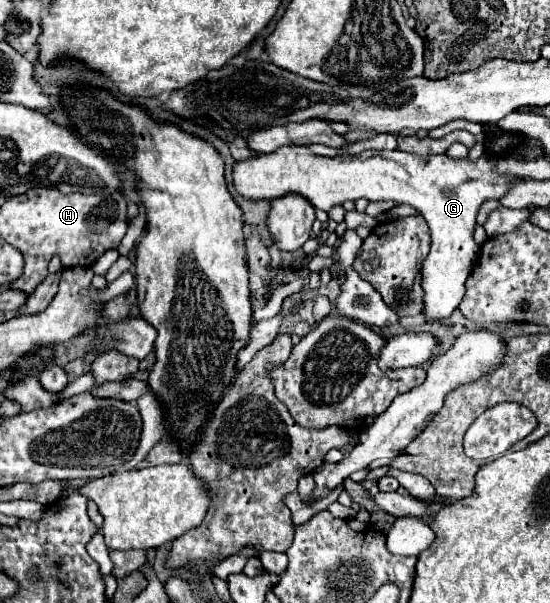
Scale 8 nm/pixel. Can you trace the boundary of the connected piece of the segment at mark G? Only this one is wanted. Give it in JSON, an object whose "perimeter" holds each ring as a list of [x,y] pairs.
{"perimeter":[[[291,145],[291,147],[281,147],[281,149],[277,149],[277,151],[273,151],[273,153],[267,153],[267,155],[255,155],[255,157],[251,157],[251,159],[237,161],[237,163],[233,165],[233,187],[235,187],[237,193],[243,195],[243,199],[247,199],[247,201],[279,199],[279,197],[285,197],[285,195],[289,195],[289,193],[296,193],[297,195],[301,195],[301,197],[305,197],[315,209],[323,209],[323,211],[331,209],[333,205],[341,205],[341,203],[347,201],[347,199],[355,201],[355,199],[361,199],[361,197],[365,197],[367,201],[393,199],[393,201],[397,201],[397,203],[407,203],[407,205],[415,207],[415,209],[425,217],[425,221],[427,221],[427,225],[429,225],[429,231],[431,231],[431,239],[433,239],[431,251],[429,251],[429,255],[427,255],[427,259],[423,261],[423,267],[421,267],[421,279],[423,279],[423,311],[421,311],[421,313],[425,315],[427,321],[439,321],[439,319],[445,319],[447,315],[451,315],[451,313],[457,309],[457,305],[461,303],[461,299],[463,299],[463,295],[465,295],[465,279],[469,277],[473,265],[477,263],[479,245],[473,241],[473,229],[475,229],[475,215],[477,215],[477,209],[481,207],[483,201],[487,201],[487,199],[499,199],[501,195],[505,195],[505,191],[507,191],[507,181],[515,179],[515,177],[511,177],[511,175],[497,175],[497,173],[493,171],[493,169],[495,169],[495,163],[497,163],[497,157],[493,157],[493,155],[489,155],[489,153],[481,155],[477,161],[469,161],[469,159],[451,159],[451,157],[447,157],[445,153],[443,153],[443,155],[427,155],[427,157],[421,157],[421,155],[413,155],[413,153],[403,153],[403,151],[399,151],[399,149],[395,149],[395,151],[363,151],[363,153],[359,153],[359,155],[319,157],[319,155],[313,155],[307,147],[293,147],[293,145]]]}

